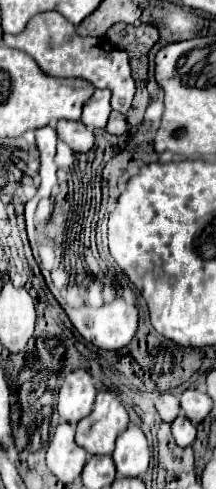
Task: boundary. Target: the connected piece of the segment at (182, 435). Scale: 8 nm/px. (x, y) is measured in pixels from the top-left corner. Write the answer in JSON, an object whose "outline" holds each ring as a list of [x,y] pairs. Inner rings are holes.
{"outline":[[[180,415],[172,421],[172,435],[180,447],[188,447],[196,439],[196,427],[190,423],[190,419]]]}

